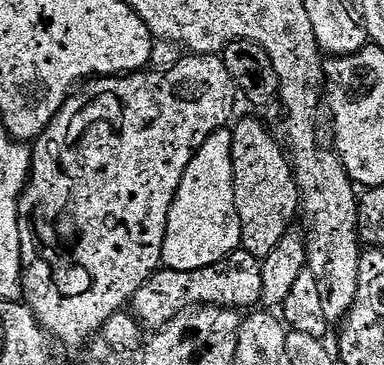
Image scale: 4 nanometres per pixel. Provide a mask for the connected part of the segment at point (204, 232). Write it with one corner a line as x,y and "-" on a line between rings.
224,126
205,138
189,162
167,215
162,259
166,267
182,272
201,270
221,262
242,245
241,222
235,205
232,150
231,128

